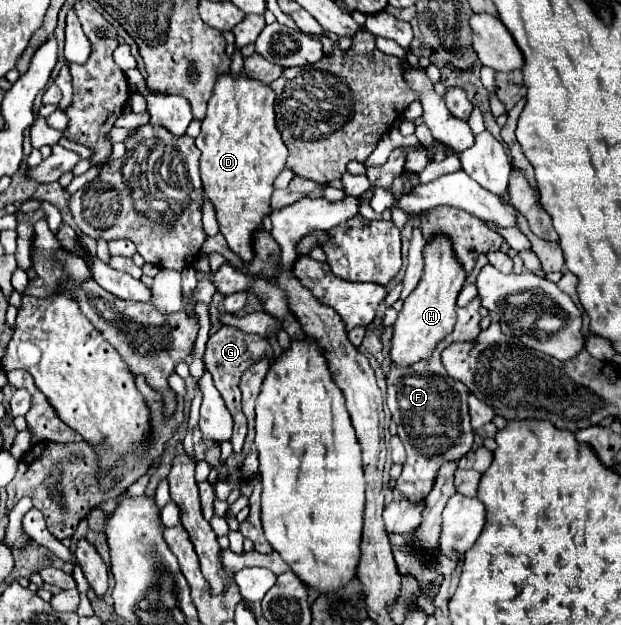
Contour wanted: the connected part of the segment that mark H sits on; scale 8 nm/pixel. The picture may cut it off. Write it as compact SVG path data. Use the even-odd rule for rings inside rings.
M433 235L423 249L423 275L413 293L405 299L403 309L399 311L399 317L395 321L395 331L393 331L393 341L391 341L391 361L395 365L413 365L413 361L419 361L421 357L429 357L433 353L437 341L441 337L449 335L453 331L453 321L457 319L455 315L455 303L457 295L463 289L465 283L465 269L455 257L453 243L445 235Z

